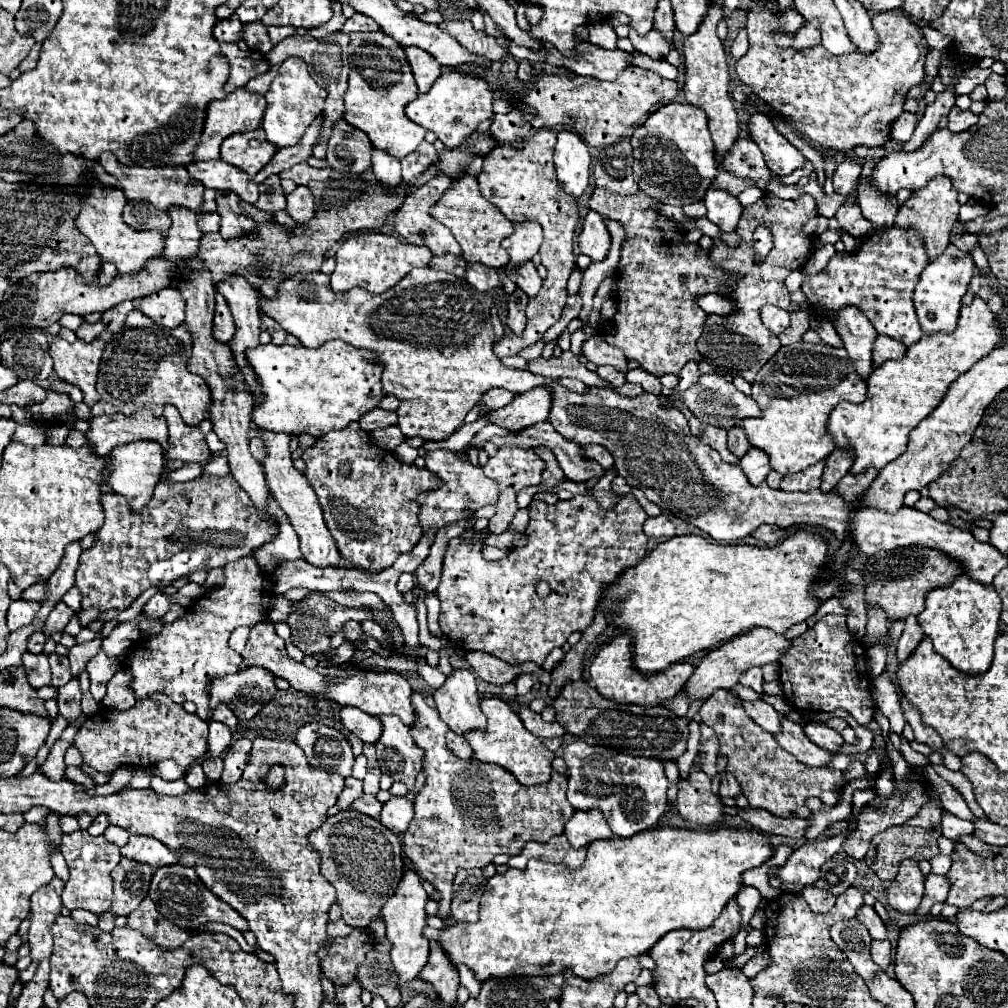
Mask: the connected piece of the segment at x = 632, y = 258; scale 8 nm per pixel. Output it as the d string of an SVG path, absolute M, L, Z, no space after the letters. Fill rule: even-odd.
M596 187L588 205L600 215L620 221L626 229L616 285L620 307L612 319L612 331L608 331L604 339L656 377L680 373L688 359L700 361L696 339L700 337L706 313L696 305L694 297L702 293L722 293L728 285L734 285L734 279L726 277L724 271L720 273L720 269L708 261L708 255L698 251L698 245L684 245L678 223L662 217L656 211L658 203L642 191L622 197ZM682 277L686 277L684 283L680 281Z

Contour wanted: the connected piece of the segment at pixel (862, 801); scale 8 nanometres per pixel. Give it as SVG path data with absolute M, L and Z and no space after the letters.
M855 790L853 793L852 814L858 817L863 810L864 805L876 796L873 790Z

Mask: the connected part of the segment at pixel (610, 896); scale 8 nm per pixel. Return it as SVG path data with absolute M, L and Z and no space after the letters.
M660 827L654 831L640 831L634 837L628 839L606 839L606 841L592 841L588 847L588 857L584 861L584 865L576 871L564 869L560 865L550 865L550 863L542 863L542 861L528 861L528 867L524 871L518 869L508 869L502 875L494 875L488 879L486 891L482 895L482 903L480 903L480 919L478 923L456 923L454 927L446 927L446 929L432 929L426 927L424 929L424 937L428 941L440 941L444 953L448 955L448 959L452 961L452 965L468 965L476 979L480 983L488 981L488 979L500 979L500 977L516 977L516 975L534 975L534 977L550 977L562 971L572 971L576 977L582 979L594 979L598 973L610 973L616 967L616 961L622 957L636 957L642 953L648 953L654 943L664 937L668 931L672 929L708 929L714 919L720 915L720 911L724 909L724 905L738 893L738 889L742 887L742 873L754 867L760 867L764 861L768 861L772 857L772 849L770 849L770 841L758 833L758 831L746 831L746 829L720 829L720 831L688 831L688 829L674 829L674 827Z

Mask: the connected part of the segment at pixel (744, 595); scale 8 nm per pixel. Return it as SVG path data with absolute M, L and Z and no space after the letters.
M798 531L786 541L774 547L754 545L720 545L700 535L670 537L656 545L638 565L626 567L612 583L602 589L600 611L606 613L612 627L618 625L622 633L632 637L634 665L642 675L652 675L668 669L672 663L702 651L716 649L726 641L746 633L754 627L768 627L776 633L784 633L792 625L806 621L816 613L822 601L834 597L844 585L842 577L824 581L816 597L810 595L812 581L822 577L822 567L828 561L828 547L820 535Z

